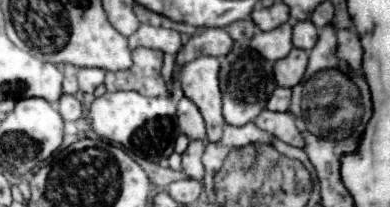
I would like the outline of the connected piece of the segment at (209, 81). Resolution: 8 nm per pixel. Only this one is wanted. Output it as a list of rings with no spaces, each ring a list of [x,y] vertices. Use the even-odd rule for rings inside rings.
[[[199,56],[187,62],[181,68],[181,88],[205,118],[207,142],[217,142],[225,126],[219,90],[219,60],[215,56]]]

